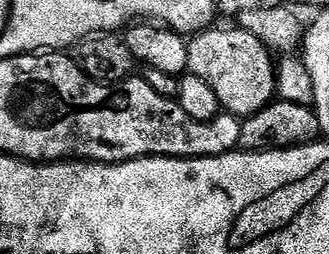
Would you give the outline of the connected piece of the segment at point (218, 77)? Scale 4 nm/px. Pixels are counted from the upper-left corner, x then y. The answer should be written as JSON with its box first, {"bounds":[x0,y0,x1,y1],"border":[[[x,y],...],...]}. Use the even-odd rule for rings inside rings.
{"bounds":[187,26,276,118],"border":[[[212,26],[187,40],[187,72],[201,78],[217,93],[217,102],[224,113],[240,118],[257,114],[276,99],[276,57],[259,38],[240,26],[219,27]]]}

